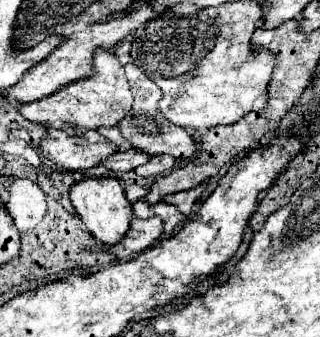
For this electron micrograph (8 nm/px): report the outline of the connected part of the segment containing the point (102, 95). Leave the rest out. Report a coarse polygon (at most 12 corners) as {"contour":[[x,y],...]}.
{"contour":[[96,50],[92,78],[20,106],[84,136],[118,126],[134,102],[124,66]]}

